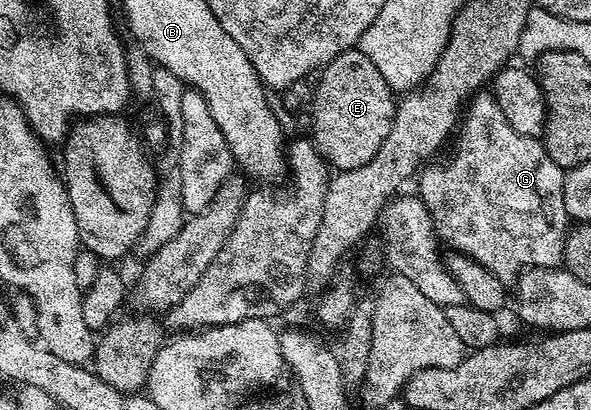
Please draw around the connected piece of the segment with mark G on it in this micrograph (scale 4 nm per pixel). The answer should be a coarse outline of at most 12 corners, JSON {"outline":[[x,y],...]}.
{"outline":[[492,95],[418,195],[505,282],[559,269],[565,169]]}

